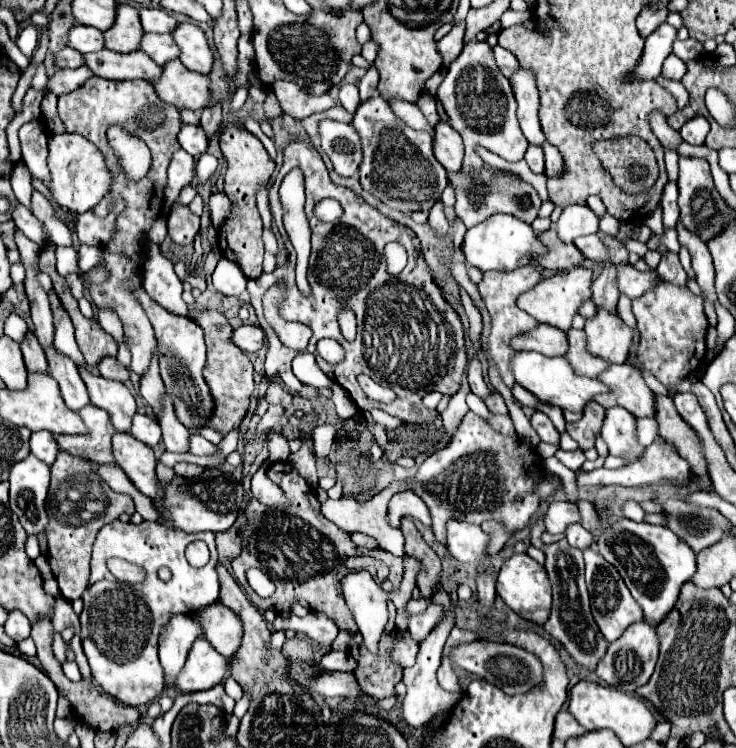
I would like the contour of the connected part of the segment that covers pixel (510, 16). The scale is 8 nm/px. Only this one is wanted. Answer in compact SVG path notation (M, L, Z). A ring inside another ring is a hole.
M507 10L503 16L501 16L501 30L505 30L505 28L511 28L511 26L515 26L515 24L525 24L525 22L529 22L533 18L533 14L529 12L529 10L525 10L525 12L513 12L513 10Z

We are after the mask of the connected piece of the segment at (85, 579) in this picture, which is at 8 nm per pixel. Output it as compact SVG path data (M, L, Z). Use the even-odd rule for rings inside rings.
M59 452L51 466L51 486L45 500L49 524L45 528L49 540L49 566L63 598L77 600L89 584L89 560L97 532L119 518L123 512L135 512L133 500L127 494L113 492L105 480L93 472L91 462L69 452Z

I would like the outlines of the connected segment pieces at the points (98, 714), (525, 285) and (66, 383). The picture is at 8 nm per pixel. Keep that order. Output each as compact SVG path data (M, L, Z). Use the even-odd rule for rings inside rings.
M43 620L43 622L35 624L33 630L31 630L31 638L33 638L35 644L37 644L37 658L41 660L43 670L45 670L47 676L53 680L53 684L57 686L57 690L63 692L63 694L69 698L71 708L75 710L75 714L77 714L87 726L91 726L95 732L115 732L115 730L117 730L119 726L123 726L123 724L139 722L139 716L141 716L141 714L139 714L137 708L125 706L125 704L121 704L121 702L117 702L117 700L113 700L113 698L109 698L109 696L105 696L105 694L99 694L97 688L95 688L93 684L85 684L85 680L81 680L81 682L71 682L71 680L63 674L61 662L53 656L53 650L49 648L49 640L53 640L53 624L51 624L51 622L45 622L45 620Z
M529 264L529 266L523 266L523 268L511 270L511 272L485 272L483 280L479 284L479 292L481 292L481 296L485 300L485 306L487 306L489 314L491 314L491 318L493 318L493 322L491 322L491 340L489 340L489 354L493 358L493 362L497 364L503 382L509 388L515 384L513 372L509 370L509 364L511 364L513 356L517 354L517 350L511 348L511 340L515 336L519 336L519 334L525 334L525 332L537 328L537 322L527 312L517 308L517 298L523 292L531 290L535 284L539 284L541 278L543 276L541 276L539 268L535 264Z
M55 346L45 348L45 356L49 362L49 374L57 380L65 404L71 410L81 410L83 406L87 406L89 404L87 388L79 376L75 362L69 356L57 352Z

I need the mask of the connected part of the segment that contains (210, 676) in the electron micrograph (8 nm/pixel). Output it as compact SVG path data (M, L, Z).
M197 638L185 668L181 670L177 678L177 690L179 692L197 692L197 690L209 690L215 684L221 684L227 676L227 666L233 662L233 658L221 656L205 638Z

